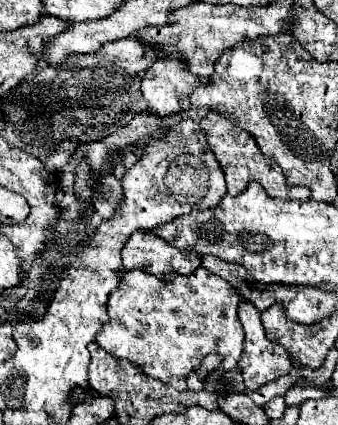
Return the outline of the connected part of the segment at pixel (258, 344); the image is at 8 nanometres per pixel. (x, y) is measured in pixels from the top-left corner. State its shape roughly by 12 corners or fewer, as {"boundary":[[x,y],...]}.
{"boundary":[[239,303],[245,347],[239,359],[247,389],[287,375],[291,359],[267,341],[261,313]]}

